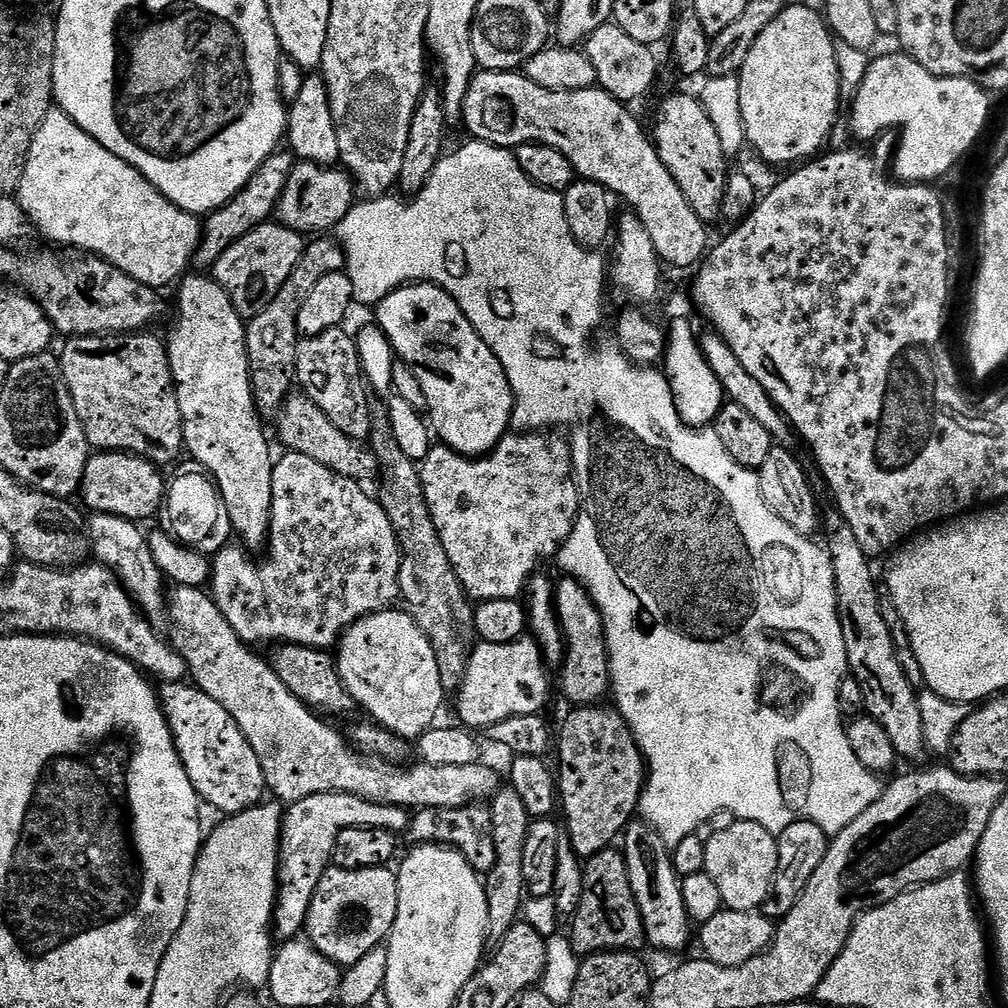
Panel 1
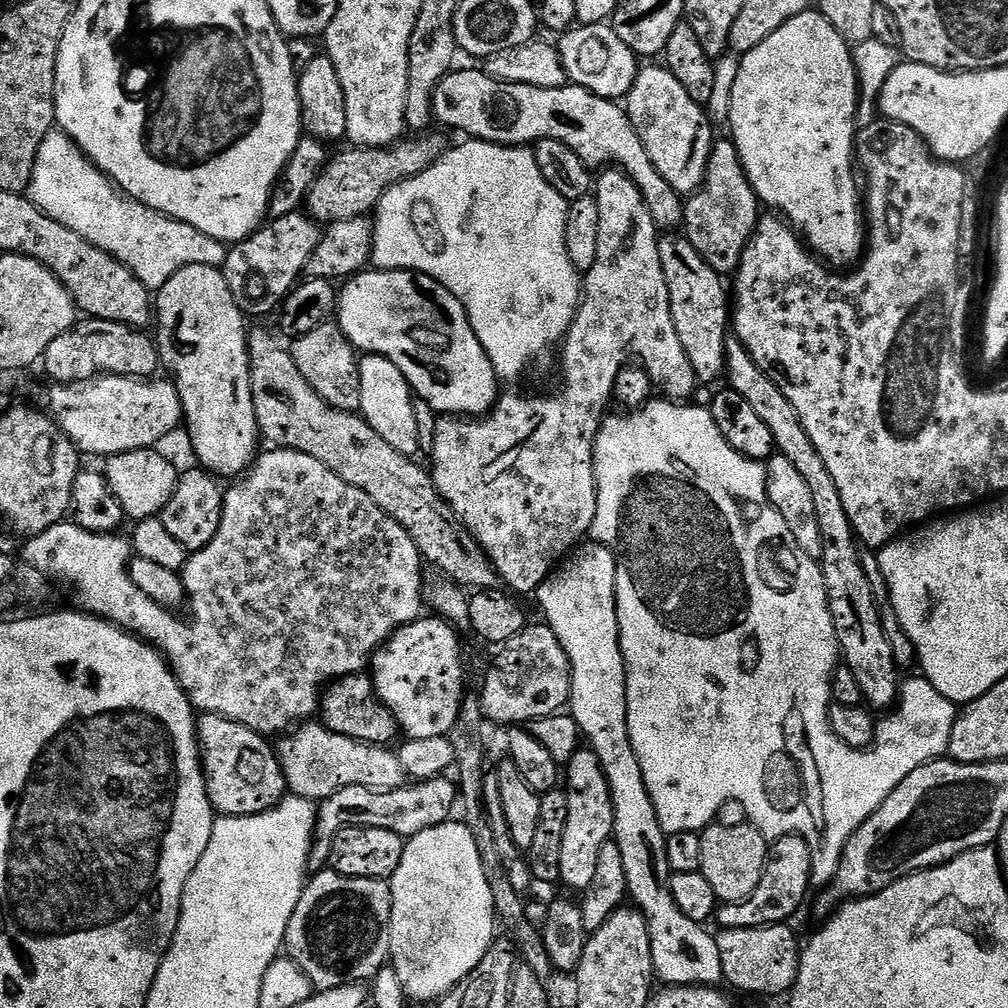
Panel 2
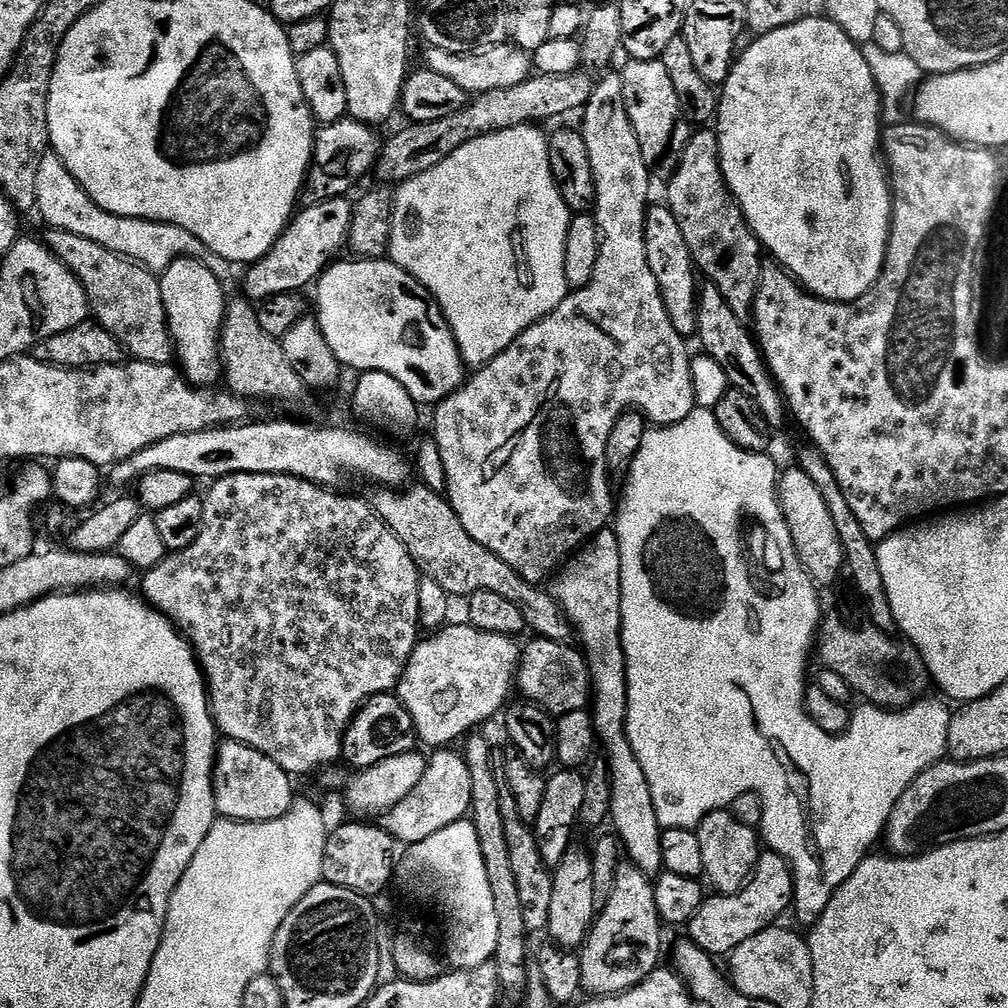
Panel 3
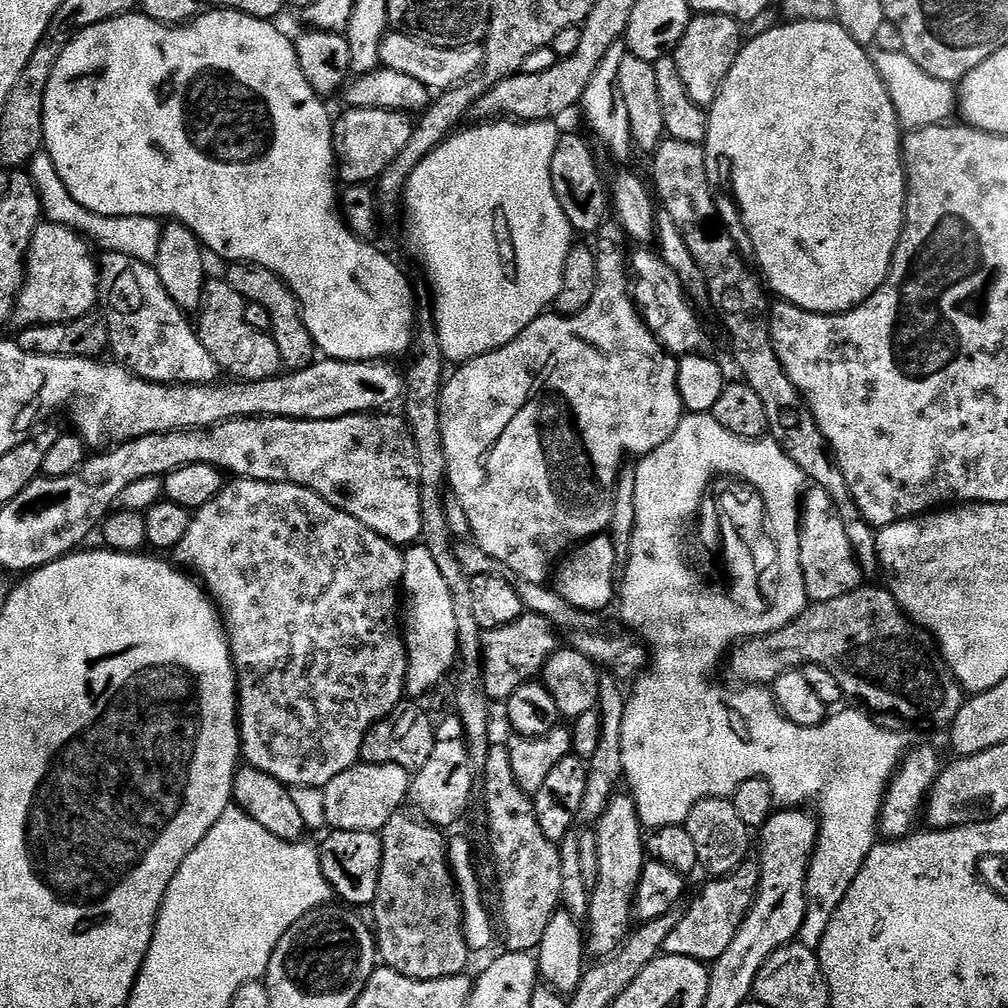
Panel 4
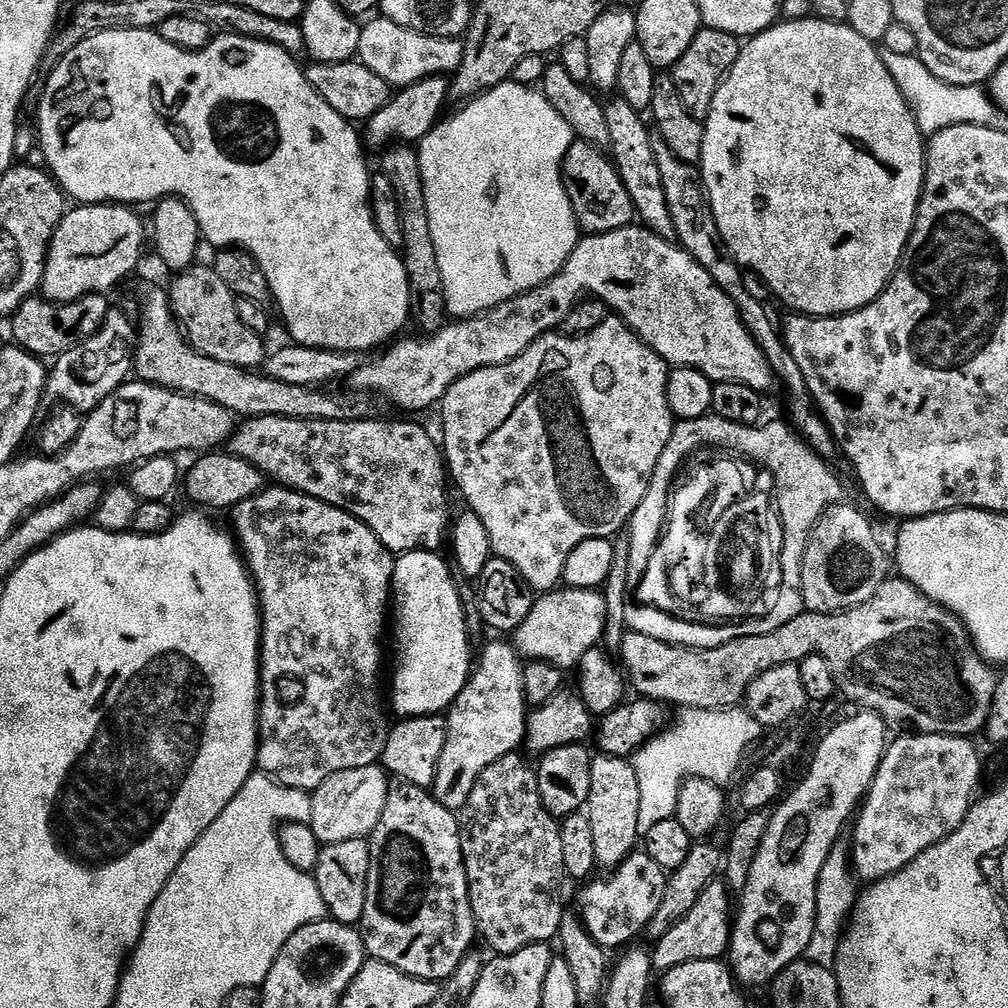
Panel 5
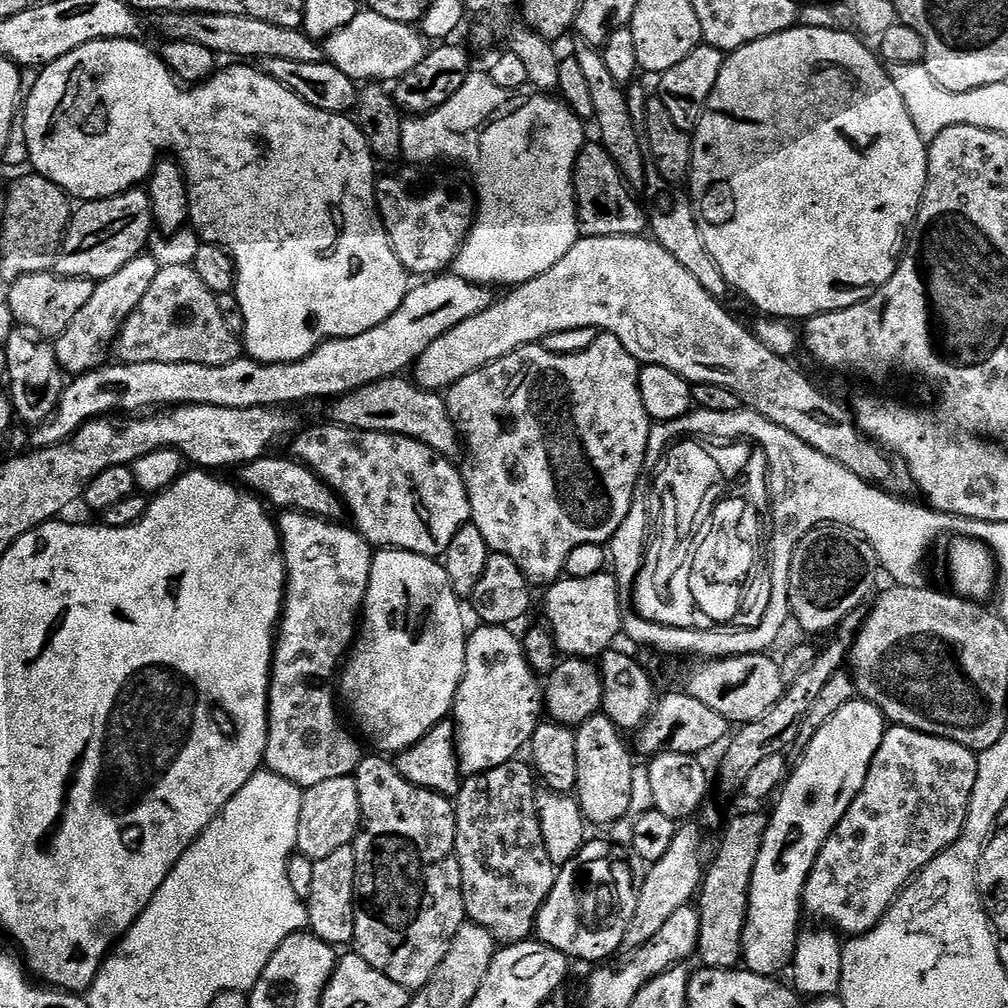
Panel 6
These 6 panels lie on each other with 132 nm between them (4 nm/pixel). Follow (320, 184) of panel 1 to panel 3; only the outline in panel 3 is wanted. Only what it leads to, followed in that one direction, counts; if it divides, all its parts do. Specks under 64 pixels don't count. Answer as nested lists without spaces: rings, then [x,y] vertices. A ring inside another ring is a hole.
[[[577,70],[565,76],[533,74],[526,82],[518,82],[518,86],[473,95],[468,104],[462,106],[462,110],[446,118],[437,118],[436,121],[425,124],[409,123],[408,128],[394,133],[381,147],[374,169],[375,175],[380,175],[384,182],[403,182],[418,174],[426,174],[426,170],[434,170],[438,162],[446,162],[454,150],[466,146],[466,142],[474,142],[474,138],[511,128],[536,126],[541,123],[539,120],[556,120],[571,112],[579,113],[587,104],[593,87],[593,77],[588,77],[584,70]]]

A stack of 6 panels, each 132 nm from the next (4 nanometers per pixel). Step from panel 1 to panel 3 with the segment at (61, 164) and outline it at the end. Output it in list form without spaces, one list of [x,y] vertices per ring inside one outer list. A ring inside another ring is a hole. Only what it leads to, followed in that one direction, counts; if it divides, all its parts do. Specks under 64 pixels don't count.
[[[54,154],[42,158],[42,166],[38,166],[38,198],[36,199],[38,216],[48,223],[49,229],[70,230],[70,234],[82,234],[82,238],[90,238],[90,242],[98,242],[98,246],[106,246],[106,250],[114,250],[119,256],[126,256],[143,264],[149,272],[157,274],[165,272],[175,260],[189,256],[191,260],[200,260],[221,282],[228,282],[237,265],[226,258],[214,254],[206,245],[194,238],[190,230],[182,230],[173,224],[158,224],[154,220],[135,220],[129,216],[115,216],[102,210],[86,194],[84,187],[70,174],[70,170]]]

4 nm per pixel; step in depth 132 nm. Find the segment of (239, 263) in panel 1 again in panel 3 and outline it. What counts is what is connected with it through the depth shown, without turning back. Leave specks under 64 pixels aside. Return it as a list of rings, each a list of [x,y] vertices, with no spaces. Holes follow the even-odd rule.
[[[348,196],[318,200],[301,207],[280,241],[255,264],[247,265],[243,295],[253,302],[272,296],[299,293],[308,284],[315,285],[321,272],[345,251],[352,225],[353,201]]]

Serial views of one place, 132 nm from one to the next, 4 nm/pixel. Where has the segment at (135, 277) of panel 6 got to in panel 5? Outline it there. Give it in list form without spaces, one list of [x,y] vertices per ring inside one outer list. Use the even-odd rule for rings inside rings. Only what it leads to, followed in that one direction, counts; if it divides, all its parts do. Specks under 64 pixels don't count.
[[[116,306],[109,307],[104,325],[93,336],[51,361],[45,397],[49,401],[60,400],[56,402],[67,404],[81,414],[92,412],[133,375],[137,343],[138,328],[133,317],[131,320]]]

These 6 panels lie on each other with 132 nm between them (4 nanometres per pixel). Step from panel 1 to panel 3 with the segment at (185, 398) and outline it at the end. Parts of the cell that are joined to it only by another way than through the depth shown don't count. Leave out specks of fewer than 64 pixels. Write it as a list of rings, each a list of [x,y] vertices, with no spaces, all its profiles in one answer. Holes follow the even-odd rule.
[[[183,256],[175,260],[165,272],[159,273],[160,289],[162,290],[162,302],[168,315],[168,329],[174,343],[174,356],[188,383],[197,386],[216,386],[222,380],[222,343],[220,332],[224,329],[224,310],[226,307],[225,285],[200,260],[191,260],[189,256]]]

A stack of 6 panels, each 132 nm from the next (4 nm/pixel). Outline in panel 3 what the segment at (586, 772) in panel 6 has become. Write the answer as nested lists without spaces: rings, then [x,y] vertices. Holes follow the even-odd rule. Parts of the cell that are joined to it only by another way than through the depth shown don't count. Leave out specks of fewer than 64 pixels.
[[[630,862],[620,863],[614,890],[610,890],[610,898],[592,921],[592,929],[579,953],[583,991],[592,996],[617,996],[643,982],[661,963],[660,928],[653,877]]]

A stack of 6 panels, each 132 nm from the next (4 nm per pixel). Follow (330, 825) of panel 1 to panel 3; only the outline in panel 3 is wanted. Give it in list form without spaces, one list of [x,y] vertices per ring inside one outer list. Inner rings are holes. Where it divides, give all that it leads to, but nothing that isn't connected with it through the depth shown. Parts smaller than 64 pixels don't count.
[[[456,750],[433,751],[422,782],[418,782],[418,786],[414,786],[414,790],[410,790],[410,794],[406,794],[406,798],[402,798],[402,802],[398,802],[398,806],[394,806],[391,812],[383,817],[383,827],[387,828],[401,845],[422,842],[430,838],[430,834],[446,830],[446,826],[465,819],[471,813],[470,766],[466,766],[459,751],[452,751]]]

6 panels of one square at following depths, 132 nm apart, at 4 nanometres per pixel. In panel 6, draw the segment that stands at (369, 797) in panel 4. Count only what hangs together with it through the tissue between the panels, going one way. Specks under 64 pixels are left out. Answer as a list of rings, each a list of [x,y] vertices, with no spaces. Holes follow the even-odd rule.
[[[352,776],[330,778],[330,782],[307,789],[302,798],[302,814],[298,822],[296,847],[299,855],[315,862],[334,854],[334,850],[342,850],[342,846],[355,841],[360,821],[360,787]]]

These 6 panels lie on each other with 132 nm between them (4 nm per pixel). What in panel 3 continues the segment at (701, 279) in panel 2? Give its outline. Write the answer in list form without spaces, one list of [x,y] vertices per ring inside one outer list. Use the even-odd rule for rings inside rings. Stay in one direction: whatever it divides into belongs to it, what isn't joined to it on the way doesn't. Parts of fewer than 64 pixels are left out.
[[[653,203],[649,207],[644,223],[644,241],[650,270],[654,270],[654,278],[658,278],[666,314],[670,314],[670,322],[674,322],[674,330],[678,330],[678,334],[682,337],[695,337],[698,322],[698,310],[696,309],[698,269],[686,246],[686,238],[682,238],[682,230],[678,230],[678,222],[674,218],[674,214],[663,203]]]

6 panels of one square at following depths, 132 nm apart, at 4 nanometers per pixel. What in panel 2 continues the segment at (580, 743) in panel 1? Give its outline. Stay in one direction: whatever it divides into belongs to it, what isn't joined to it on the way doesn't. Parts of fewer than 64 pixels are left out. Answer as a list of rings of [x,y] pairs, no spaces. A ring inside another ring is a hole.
[[[578,750],[566,765],[566,831],[562,838],[562,866],[560,867],[561,885],[583,890],[590,886],[598,867],[602,846],[613,839],[614,806],[602,774],[602,766],[591,750]]]

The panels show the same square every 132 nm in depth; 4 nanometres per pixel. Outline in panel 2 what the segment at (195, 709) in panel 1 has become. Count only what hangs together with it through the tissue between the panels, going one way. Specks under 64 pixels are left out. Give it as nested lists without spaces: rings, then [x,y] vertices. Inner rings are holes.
[[[204,714],[199,717],[196,725],[196,738],[200,746],[200,763],[204,770],[208,797],[213,809],[220,816],[253,816],[259,812],[266,812],[269,808],[275,808],[284,799],[284,771],[280,768],[277,753],[268,749],[269,741],[261,733],[233,720]]]

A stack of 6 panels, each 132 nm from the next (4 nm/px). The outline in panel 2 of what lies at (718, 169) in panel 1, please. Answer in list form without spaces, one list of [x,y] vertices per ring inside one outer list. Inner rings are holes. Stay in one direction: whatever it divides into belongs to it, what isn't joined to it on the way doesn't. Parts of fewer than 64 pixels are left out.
[[[667,66],[659,67],[641,67],[628,91],[626,111],[634,130],[638,130],[638,138],[642,138],[642,146],[646,146],[646,155],[654,162],[654,170],[674,186],[681,198],[687,198],[704,184],[714,143],[714,124],[705,105],[686,94]]]

